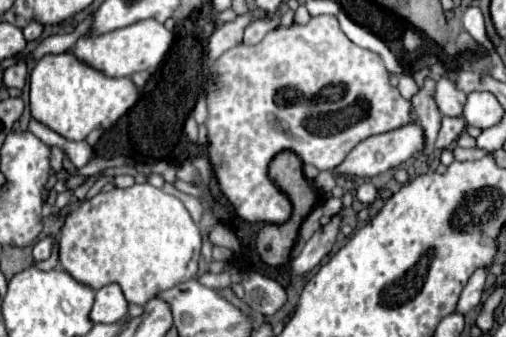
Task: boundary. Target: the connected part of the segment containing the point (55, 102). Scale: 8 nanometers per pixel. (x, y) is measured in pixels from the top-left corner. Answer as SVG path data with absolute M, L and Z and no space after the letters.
M72 53L44 55L30 73L30 111L32 117L70 141L82 141L96 127L112 127L134 103L138 89L132 79L106 77L104 73L80 63Z

